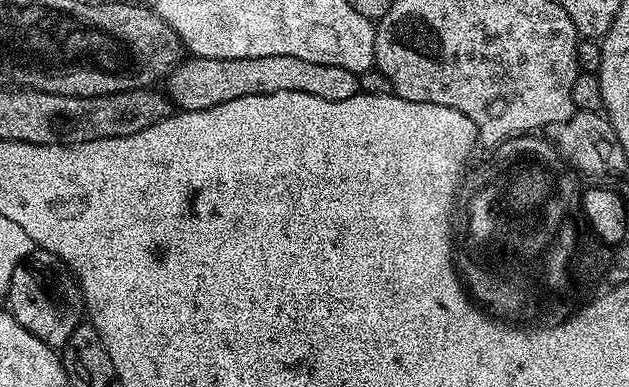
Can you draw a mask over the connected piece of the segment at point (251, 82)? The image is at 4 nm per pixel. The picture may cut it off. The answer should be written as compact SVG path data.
M273 54L269 58L187 58L166 77L166 95L176 109L184 112L209 110L221 106L221 102L233 102L233 98L249 98L265 94L281 94L281 90L293 90L301 94L313 94L329 102L341 102L345 98L360 95L359 77L342 66L321 66L321 62L304 62L302 58L289 58L289 54Z

